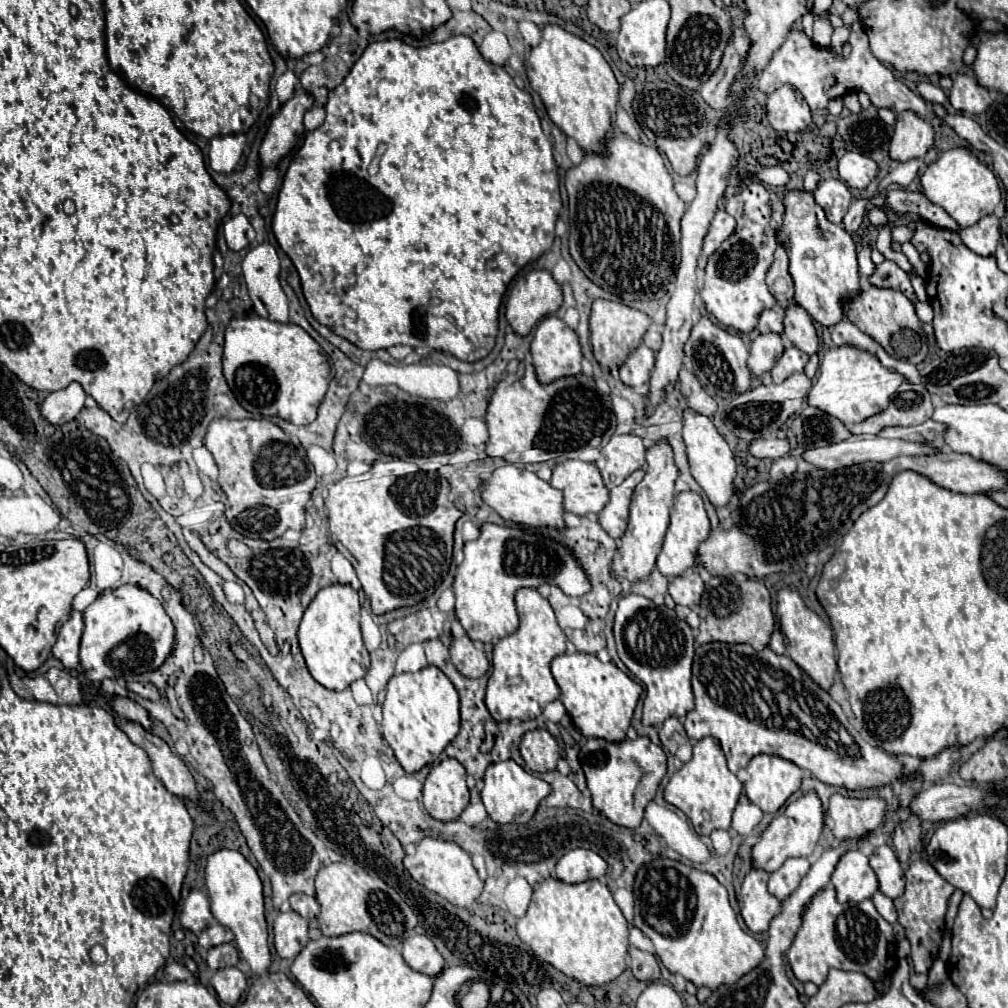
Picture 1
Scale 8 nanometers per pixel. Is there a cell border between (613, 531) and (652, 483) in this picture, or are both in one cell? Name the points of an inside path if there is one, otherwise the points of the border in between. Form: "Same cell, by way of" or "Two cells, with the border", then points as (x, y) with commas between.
Two cells, with the border (620, 539), (627, 531), (632, 495), (637, 484), (645, 477), (644, 468)

